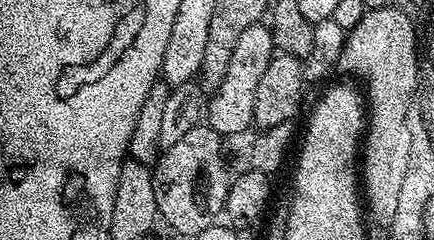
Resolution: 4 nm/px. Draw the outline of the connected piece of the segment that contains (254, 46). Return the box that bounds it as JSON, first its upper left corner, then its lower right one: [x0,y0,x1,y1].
[206,24,273,139]

